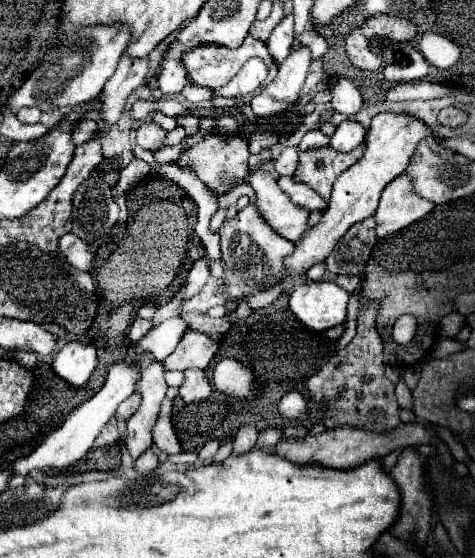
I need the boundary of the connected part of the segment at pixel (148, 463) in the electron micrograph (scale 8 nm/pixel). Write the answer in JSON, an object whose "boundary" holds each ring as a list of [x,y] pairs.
{"boundary":[[[149,448],[149,450],[145,450],[145,452],[135,460],[135,466],[137,466],[139,474],[143,474],[143,472],[153,472],[153,470],[159,466],[159,458],[157,458],[155,452]]]}

